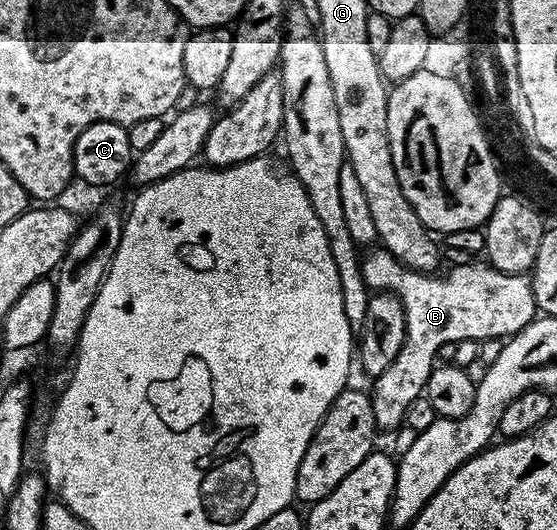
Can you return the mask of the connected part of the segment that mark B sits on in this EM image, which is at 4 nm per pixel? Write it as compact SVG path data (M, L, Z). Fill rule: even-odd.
M385 249L370 251L361 256L362 277L366 286L374 293L389 293L394 295L402 303L404 309L404 321L406 322L406 340L392 365L384 369L384 373L373 376L374 388L369 388L368 394L372 401L372 413L374 414L374 426L386 431L394 431L405 424L406 414L410 403L423 398L426 390L426 382L432 370L434 358L438 350L445 343L462 343L465 339L500 339L516 334L524 325L528 325L536 318L534 306L534 285L529 274L509 275L500 269L490 266L485 261L475 261L468 265L454 265L447 275L443 273L423 273L405 267L392 253Z

